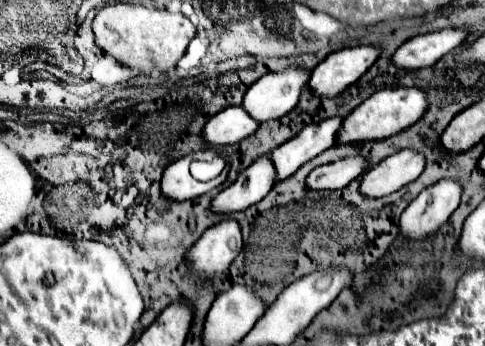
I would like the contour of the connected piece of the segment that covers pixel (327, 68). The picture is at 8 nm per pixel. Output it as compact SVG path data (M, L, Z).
M374 46L336 50L314 68L308 86L316 96L338 96L374 64L378 54L380 50Z

